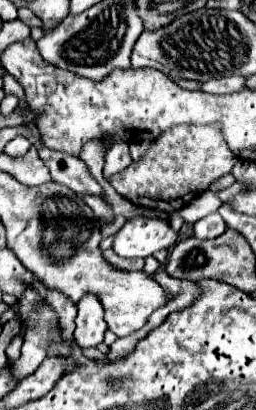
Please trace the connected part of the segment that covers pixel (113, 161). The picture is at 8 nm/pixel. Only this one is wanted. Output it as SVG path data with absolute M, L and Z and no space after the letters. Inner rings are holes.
M114 142L114 146L106 154L106 164L104 164L104 178L110 180L114 174L124 170L132 162L128 144L126 142Z

